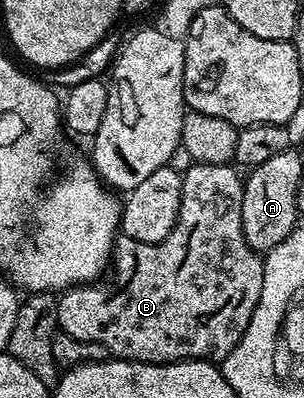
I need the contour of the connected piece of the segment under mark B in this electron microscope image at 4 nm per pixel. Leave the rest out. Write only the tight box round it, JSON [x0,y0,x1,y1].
[57,163,265,363]

